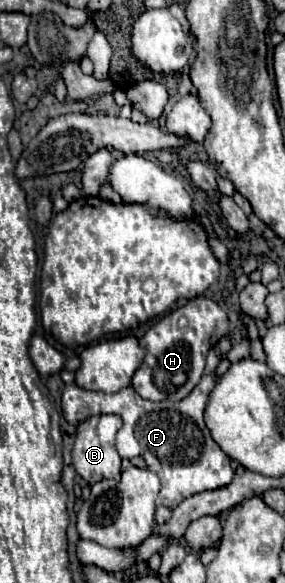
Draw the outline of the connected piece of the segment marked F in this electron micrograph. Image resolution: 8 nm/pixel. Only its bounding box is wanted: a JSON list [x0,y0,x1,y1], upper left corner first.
[63,350,233,510]

